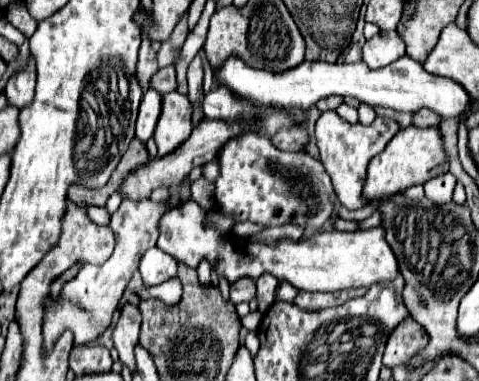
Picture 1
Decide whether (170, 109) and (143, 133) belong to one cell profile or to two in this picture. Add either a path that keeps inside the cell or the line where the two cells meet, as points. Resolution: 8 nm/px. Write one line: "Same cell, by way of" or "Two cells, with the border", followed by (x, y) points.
Two cells, with the border (152, 138), (152, 136), (154, 135), (154, 130), (157, 121), (159, 120), (159, 115), (161, 114), (162, 94)

